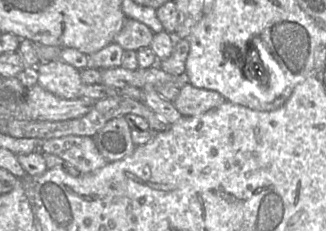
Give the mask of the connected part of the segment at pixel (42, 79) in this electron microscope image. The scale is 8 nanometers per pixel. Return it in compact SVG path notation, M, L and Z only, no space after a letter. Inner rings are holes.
M60 59L40 63L33 77L34 83L59 98L67 100L80 98L82 87L80 71Z

